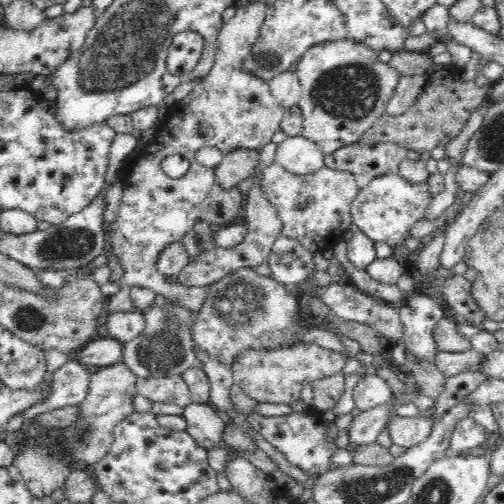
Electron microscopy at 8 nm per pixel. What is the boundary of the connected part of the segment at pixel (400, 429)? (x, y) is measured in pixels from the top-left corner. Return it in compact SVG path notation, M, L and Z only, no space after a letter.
M433 413L411 418L393 414L387 428L393 444L408 448L422 442L431 433L434 423Z

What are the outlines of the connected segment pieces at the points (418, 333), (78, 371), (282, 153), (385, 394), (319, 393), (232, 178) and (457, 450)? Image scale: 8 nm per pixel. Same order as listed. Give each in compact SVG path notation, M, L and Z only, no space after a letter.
M418 287L417 291L403 300L398 309L402 323L406 325L405 345L433 364L438 349L432 339L432 329L443 317L437 301Z
M70 356L70 360L52 372L52 382L50 398L18 414L22 420L31 420L41 412L68 405L77 406L79 402L82 402L90 382L88 367L77 361L76 357Z
M302 135L287 137L277 144L274 163L298 176L312 174L325 165L325 154L320 147Z
M364 374L364 377L353 387L353 400L358 410L386 404L392 398L390 382L377 375Z
M338 371L335 375L326 375L314 379L312 383L313 405L320 412L334 409L345 390L345 374Z
M236 149L226 153L220 164L213 168L215 184L224 190L232 190L250 176L258 158L259 153L254 149Z
M470 415L460 419L451 432L447 455L462 455L479 451L478 446L486 441L486 434L484 427L480 426Z

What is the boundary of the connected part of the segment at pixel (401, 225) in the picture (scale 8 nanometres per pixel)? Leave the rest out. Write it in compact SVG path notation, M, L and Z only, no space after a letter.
M397 172L380 175L374 177L367 186L360 189L354 198L351 208L353 224L368 239L374 242L386 242L395 250L397 257L409 263L415 254L404 257L402 243L407 237L410 237L411 227L417 221L424 220L424 212L432 198L426 182L416 184L408 182Z

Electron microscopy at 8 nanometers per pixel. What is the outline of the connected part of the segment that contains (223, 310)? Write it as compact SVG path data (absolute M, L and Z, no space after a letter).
M240 268L212 283L206 292L206 300L200 306L191 328L193 342L202 353L216 359L230 371L237 359L250 350L278 351L304 343L304 334L319 323L319 318L306 309L305 299L301 295L292 294L286 285L272 278L264 268Z

